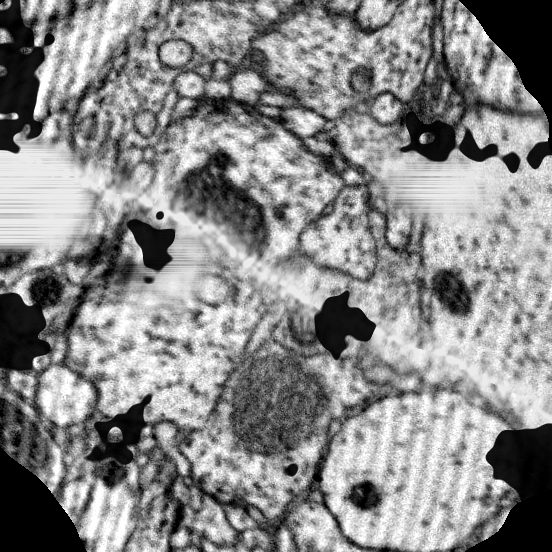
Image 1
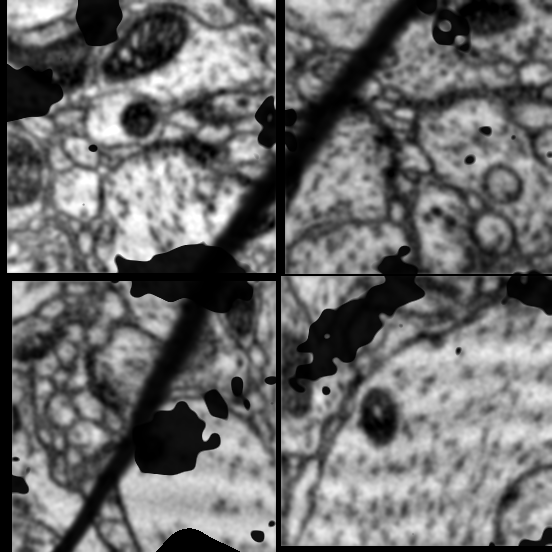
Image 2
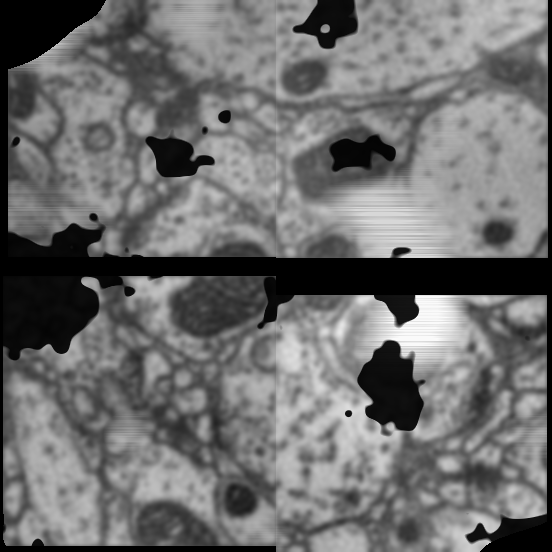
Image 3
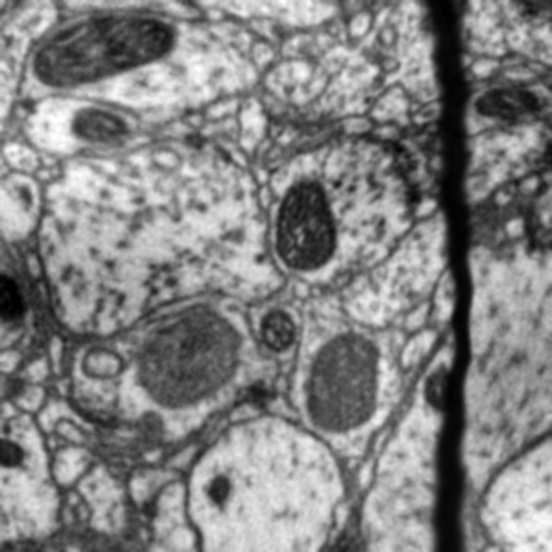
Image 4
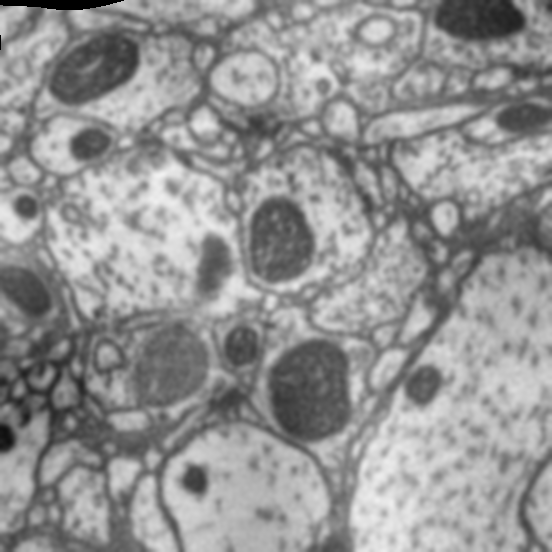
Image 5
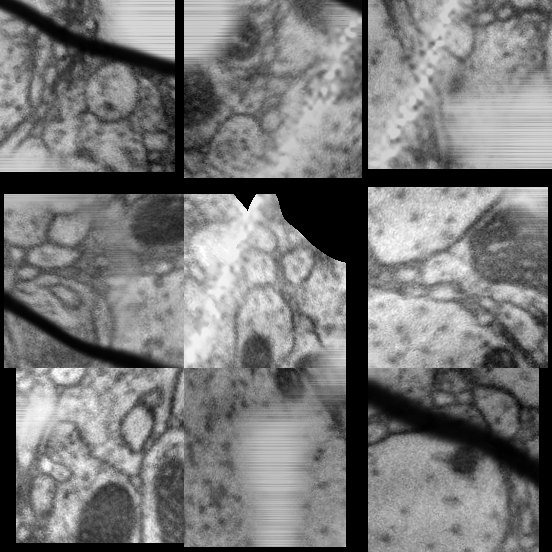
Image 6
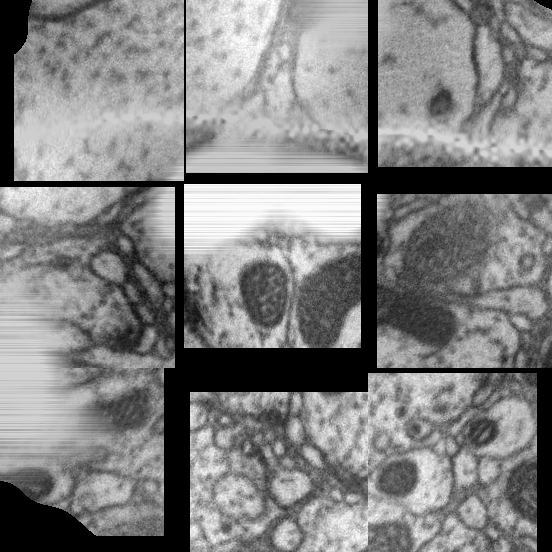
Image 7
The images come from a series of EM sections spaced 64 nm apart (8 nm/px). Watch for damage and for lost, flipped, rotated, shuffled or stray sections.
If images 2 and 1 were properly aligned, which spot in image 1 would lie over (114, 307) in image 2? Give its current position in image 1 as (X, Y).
(167, 437)

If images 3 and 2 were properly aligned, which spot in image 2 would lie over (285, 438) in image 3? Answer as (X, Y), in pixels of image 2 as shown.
(185, 225)

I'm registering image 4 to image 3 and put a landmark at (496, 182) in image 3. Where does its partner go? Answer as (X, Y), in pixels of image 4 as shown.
(260, 507)

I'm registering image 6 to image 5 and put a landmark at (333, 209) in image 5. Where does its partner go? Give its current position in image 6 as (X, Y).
(340, 144)

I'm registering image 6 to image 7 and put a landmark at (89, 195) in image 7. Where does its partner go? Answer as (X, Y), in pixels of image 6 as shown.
(395, 71)

